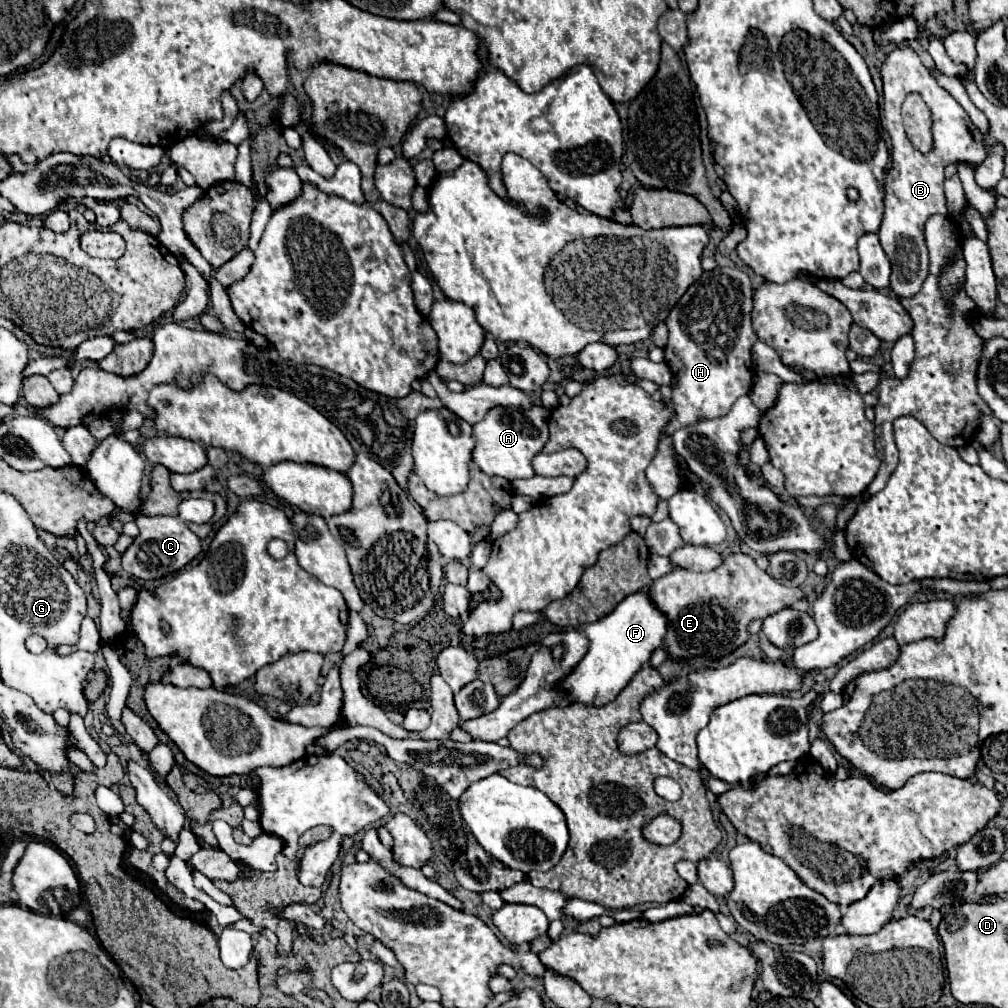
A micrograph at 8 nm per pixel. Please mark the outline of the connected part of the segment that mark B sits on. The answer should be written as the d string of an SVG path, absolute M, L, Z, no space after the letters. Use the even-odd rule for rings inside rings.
M901 44L893 52L887 54L885 62L881 64L881 78L883 82L883 109L886 130L893 142L893 166L885 172L885 212L883 212L883 222L879 228L879 240L881 246L891 260L891 290L897 296L913 296L919 292L925 276L927 276L927 246L923 238L923 228L925 220L931 214L941 214L947 212L945 206L945 194L943 194L943 170L949 164L955 162L971 162L971 164L981 164L987 156L985 146L983 146L983 134L979 132L979 138L973 138L971 130L971 118L963 110L963 106L947 94L935 78L931 78L929 70L921 64L917 52ZM917 92L925 104L931 108L931 134L933 134L933 148L923 154L919 152L909 138L905 136L903 130L903 120L901 120L901 104L907 94Z

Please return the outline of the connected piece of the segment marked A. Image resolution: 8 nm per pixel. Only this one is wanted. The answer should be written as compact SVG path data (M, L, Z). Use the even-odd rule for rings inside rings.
M533 406L529 410L523 408L491 408L487 416L473 426L473 436L477 440L473 448L473 462L489 476L501 476L505 480L531 478L535 470L531 466L533 456L543 448L549 438L547 432L547 416L549 412L543 406Z

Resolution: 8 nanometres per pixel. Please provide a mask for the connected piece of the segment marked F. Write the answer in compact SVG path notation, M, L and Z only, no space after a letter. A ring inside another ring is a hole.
M649 588L629 594L623 602L617 604L617 608L609 616L605 616L605 620L597 620L581 628L591 640L591 646L581 664L577 664L577 668L563 680L561 688L569 692L571 700L593 706L607 704L625 688L625 684L629 684L635 672L649 662L653 650L663 644L667 626L669 620L665 612L661 612L651 600Z

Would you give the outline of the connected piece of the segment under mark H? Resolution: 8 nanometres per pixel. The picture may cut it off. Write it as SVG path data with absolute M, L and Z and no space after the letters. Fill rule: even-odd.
M717 268L713 272L703 272L679 298L679 304L671 308L665 324L669 328L669 342L665 346L665 362L669 364L673 378L673 416L667 422L653 462L647 468L647 480L651 482L653 490L659 498L671 498L679 488L679 468L673 448L673 432L685 426L691 426L699 420L711 420L725 416L737 398L751 392L753 386L753 364L751 364L751 346L757 342L757 334L751 326L751 310L753 310L753 288L749 276L739 268Z

